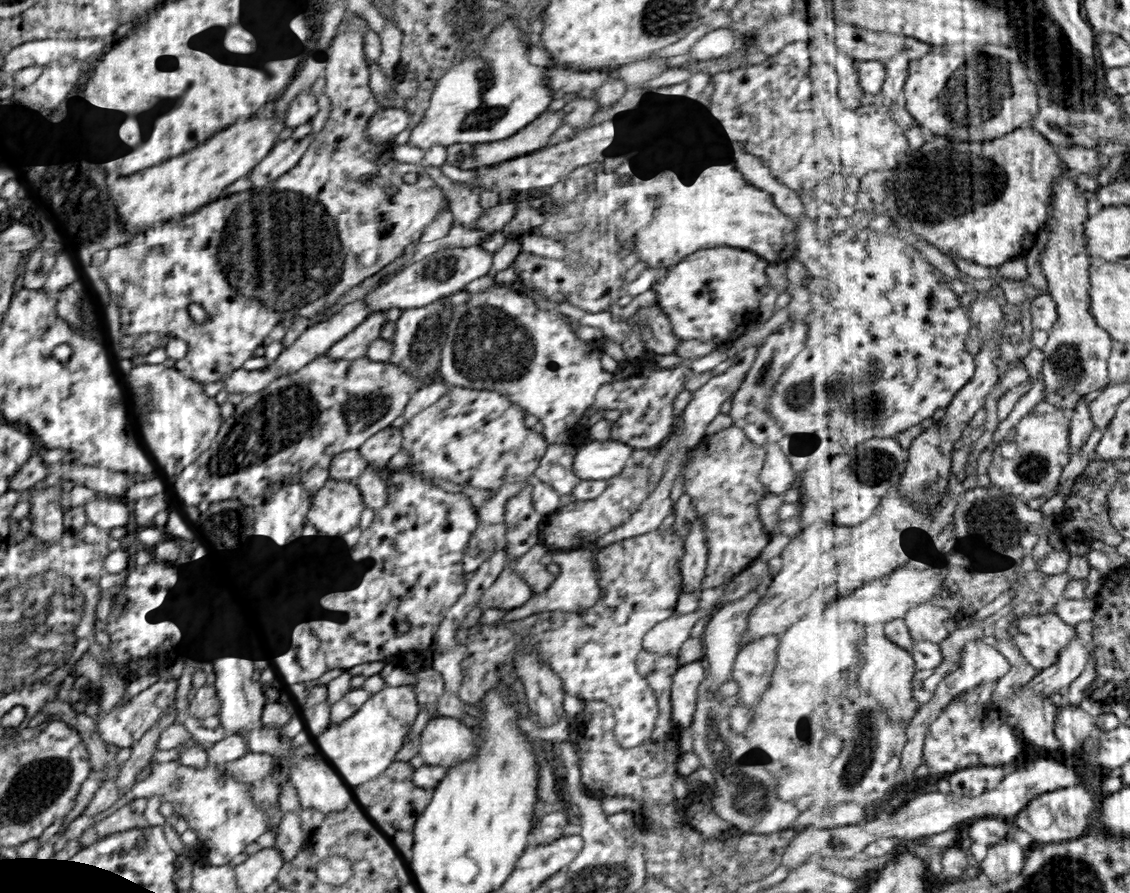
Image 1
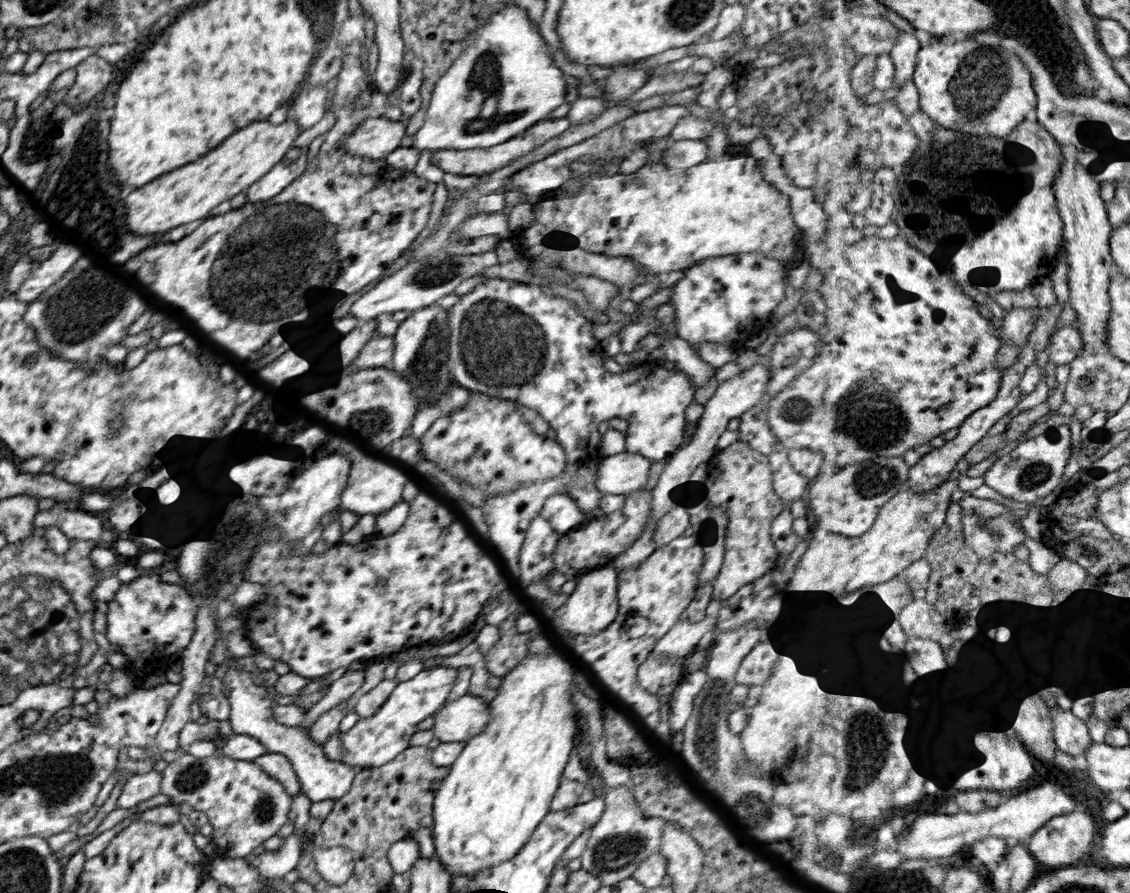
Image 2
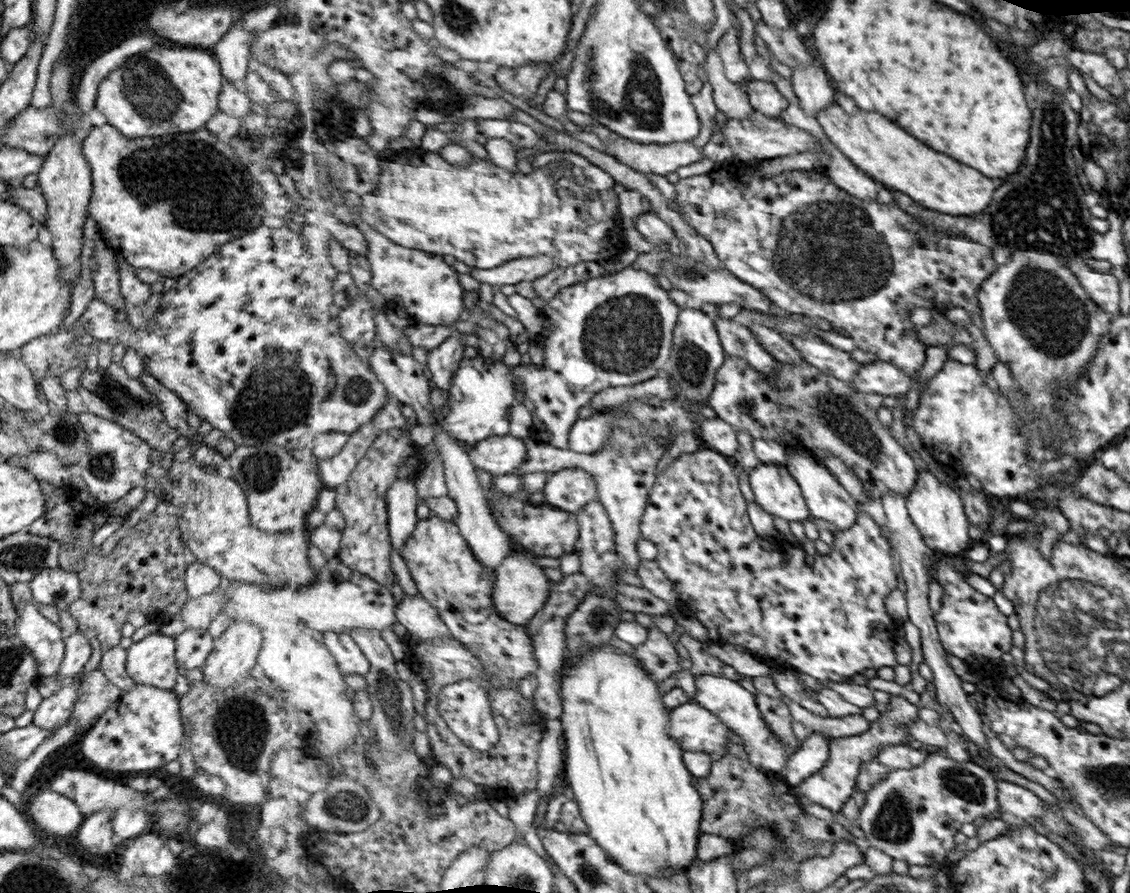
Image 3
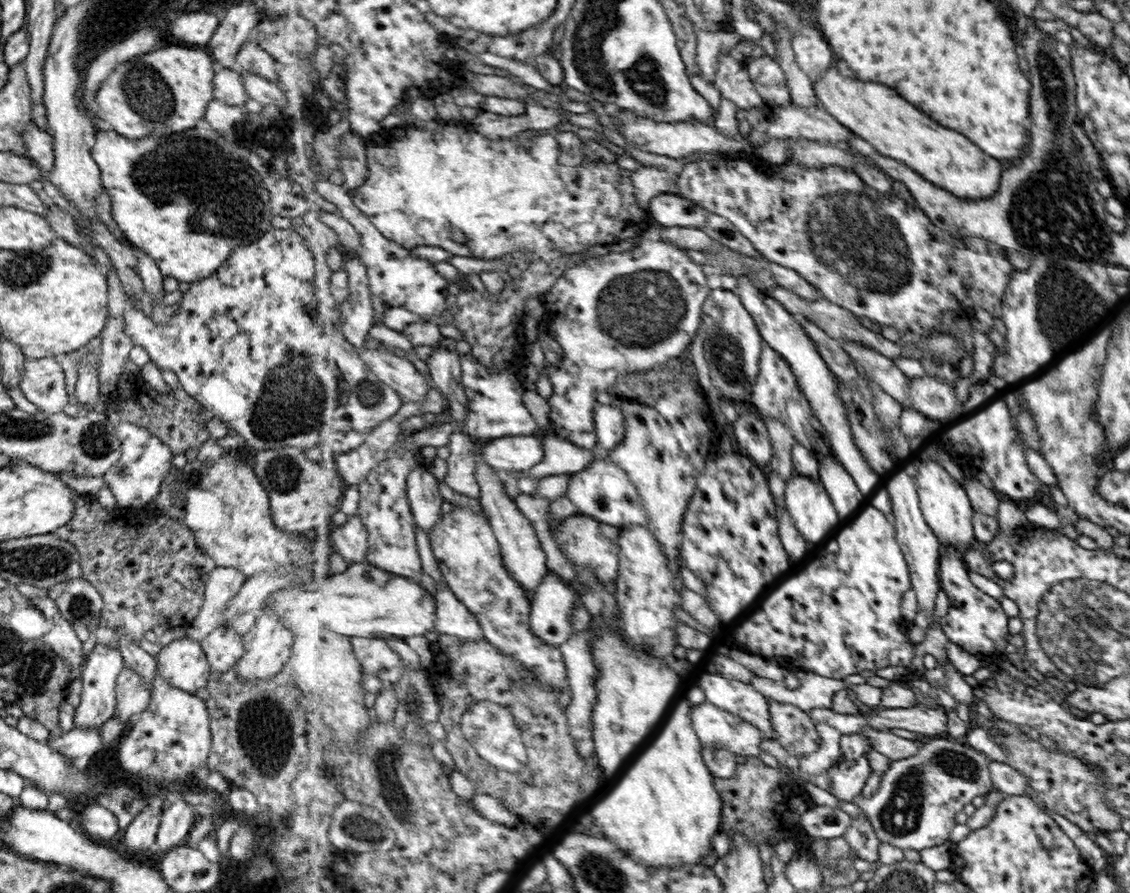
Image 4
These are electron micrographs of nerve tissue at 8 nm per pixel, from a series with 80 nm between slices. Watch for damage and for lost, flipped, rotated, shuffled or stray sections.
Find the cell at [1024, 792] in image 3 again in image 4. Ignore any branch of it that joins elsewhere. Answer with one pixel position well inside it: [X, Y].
[1006, 779]

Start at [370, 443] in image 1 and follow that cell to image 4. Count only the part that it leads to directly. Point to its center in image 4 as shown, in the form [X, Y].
[752, 434]

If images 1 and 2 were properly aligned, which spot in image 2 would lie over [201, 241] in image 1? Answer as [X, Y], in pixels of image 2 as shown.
[195, 256]

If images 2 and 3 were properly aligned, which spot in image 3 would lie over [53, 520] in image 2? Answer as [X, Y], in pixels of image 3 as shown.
[1047, 530]

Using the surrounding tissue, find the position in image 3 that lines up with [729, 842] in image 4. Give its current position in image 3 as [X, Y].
[705, 837]

